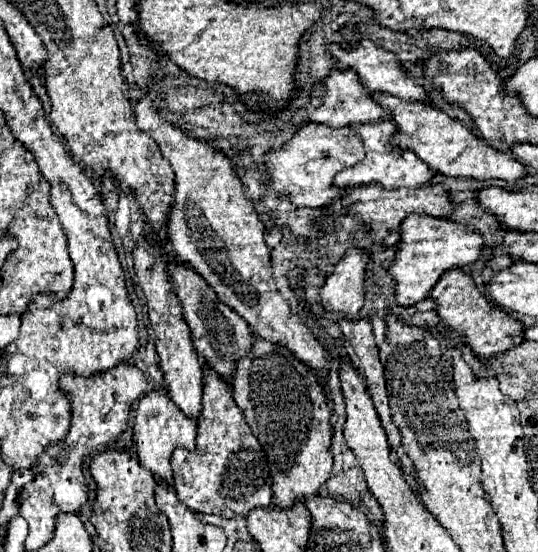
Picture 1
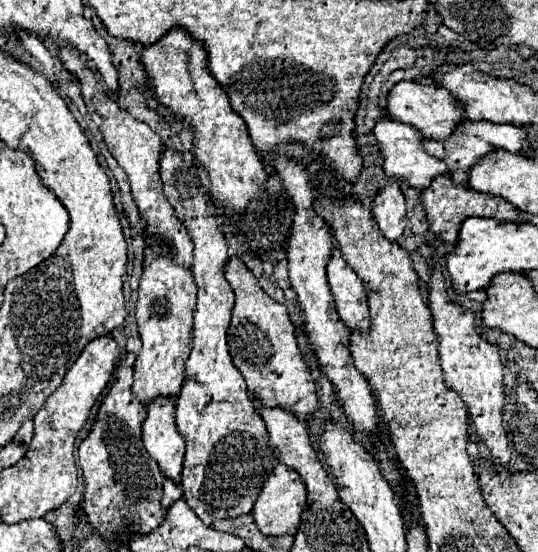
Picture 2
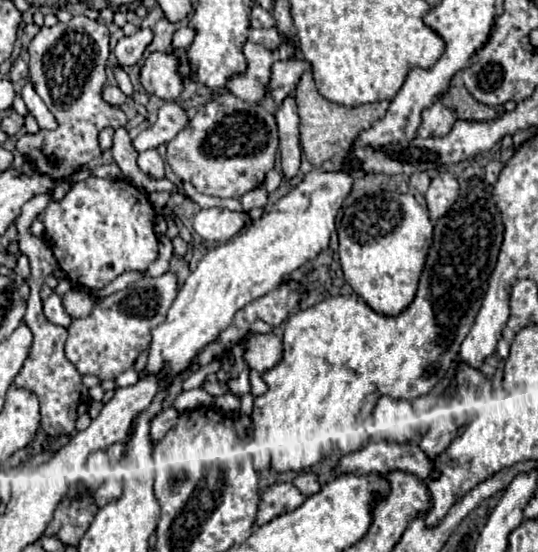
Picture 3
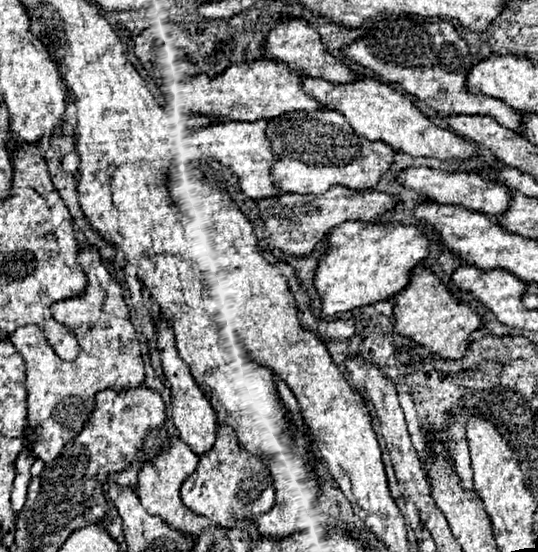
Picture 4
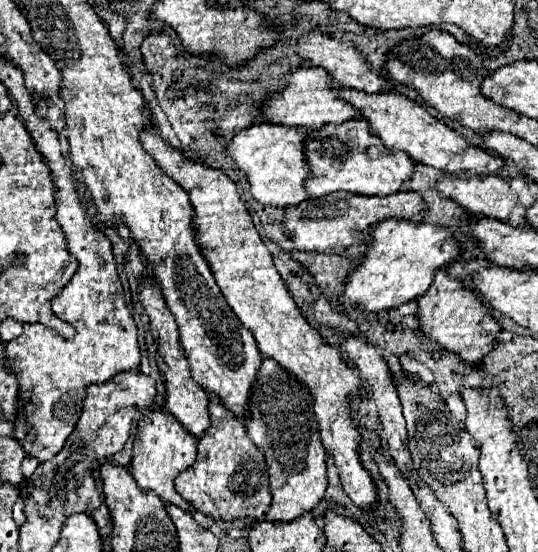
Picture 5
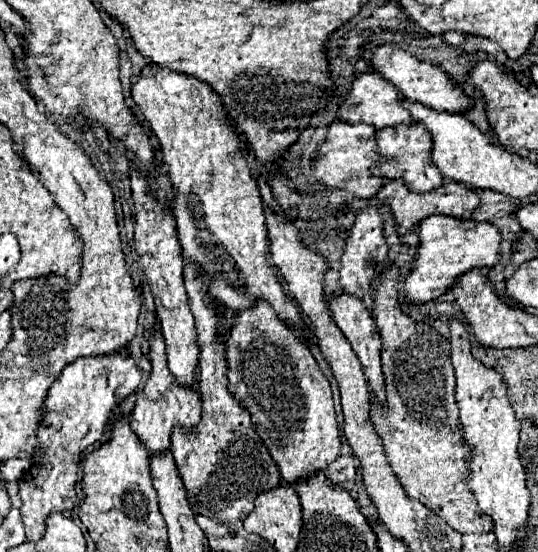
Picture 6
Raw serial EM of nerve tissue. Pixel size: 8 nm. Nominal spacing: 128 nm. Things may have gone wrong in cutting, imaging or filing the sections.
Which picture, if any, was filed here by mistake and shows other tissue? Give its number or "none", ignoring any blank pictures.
3

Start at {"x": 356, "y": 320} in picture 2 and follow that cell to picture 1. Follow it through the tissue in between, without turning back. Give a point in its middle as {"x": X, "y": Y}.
{"x": 360, "y": 335}

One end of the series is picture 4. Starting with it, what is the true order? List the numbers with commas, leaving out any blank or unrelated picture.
4, 5, 1, 6, 2

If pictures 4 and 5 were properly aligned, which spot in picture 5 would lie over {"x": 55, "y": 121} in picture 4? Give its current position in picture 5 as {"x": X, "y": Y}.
{"x": 54, "y": 117}

